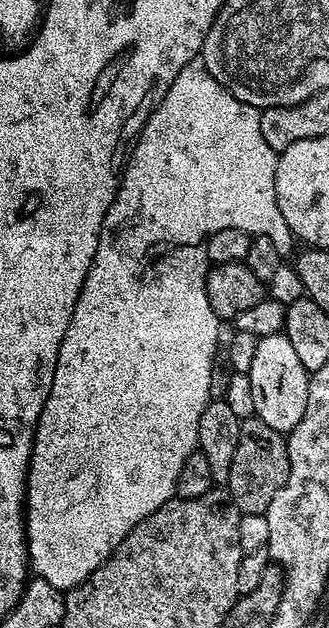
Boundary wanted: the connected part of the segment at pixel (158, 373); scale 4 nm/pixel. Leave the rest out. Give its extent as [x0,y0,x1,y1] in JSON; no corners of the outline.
[24,62,296,590]

